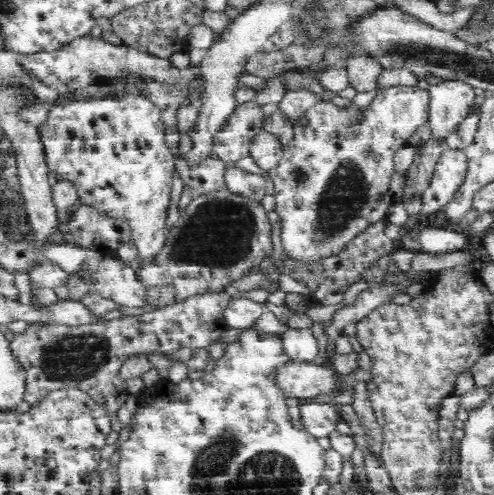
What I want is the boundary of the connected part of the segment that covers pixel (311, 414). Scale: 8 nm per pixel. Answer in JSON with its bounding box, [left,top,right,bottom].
[299,400,340,438]

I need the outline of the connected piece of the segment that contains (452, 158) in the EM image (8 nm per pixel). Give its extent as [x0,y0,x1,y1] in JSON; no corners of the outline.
[421,148,468,217]

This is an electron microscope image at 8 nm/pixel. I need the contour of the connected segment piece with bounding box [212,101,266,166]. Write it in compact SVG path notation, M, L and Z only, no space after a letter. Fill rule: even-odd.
M255 101L238 104L234 113L226 119L214 135L212 148L218 154L218 158L226 165L232 166L232 163L250 156L254 136L263 129L265 117L263 106L258 105Z

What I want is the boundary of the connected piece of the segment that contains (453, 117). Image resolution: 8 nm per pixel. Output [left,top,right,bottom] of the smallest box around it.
[429,80,476,144]

